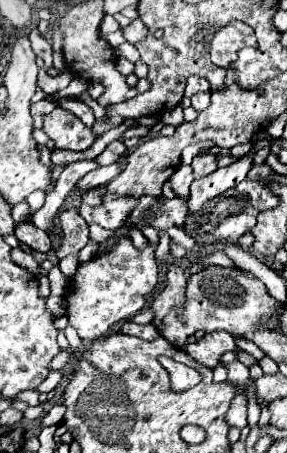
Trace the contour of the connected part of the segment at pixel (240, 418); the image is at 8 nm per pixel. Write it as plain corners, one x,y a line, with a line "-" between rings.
240,390
232,400
232,408
226,414
226,420
230,420
230,426
236,426
240,430
248,426
248,420
246,420
246,396

